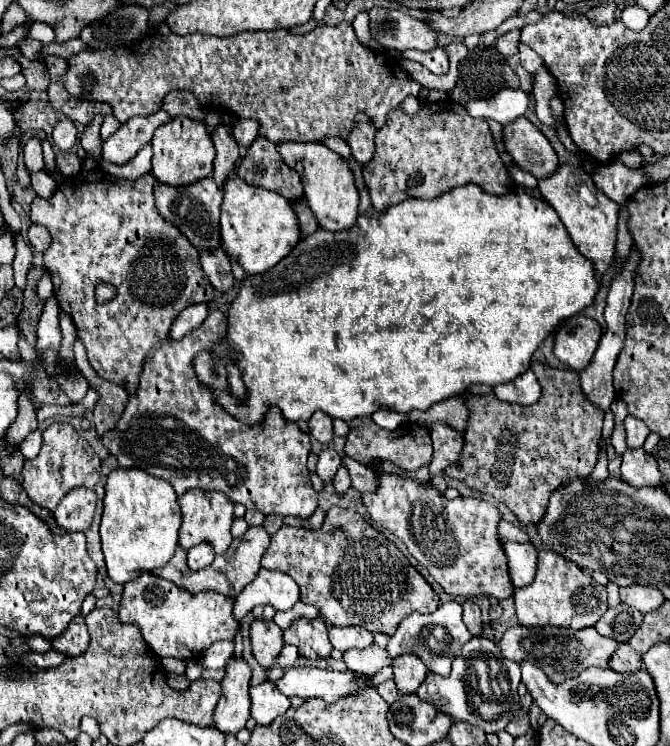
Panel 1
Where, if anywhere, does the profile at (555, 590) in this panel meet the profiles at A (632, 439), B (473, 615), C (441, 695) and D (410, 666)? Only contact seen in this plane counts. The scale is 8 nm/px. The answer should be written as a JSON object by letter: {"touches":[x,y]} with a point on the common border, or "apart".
{"A":"apart","B":"apart","C":"apart","D":"apart"}

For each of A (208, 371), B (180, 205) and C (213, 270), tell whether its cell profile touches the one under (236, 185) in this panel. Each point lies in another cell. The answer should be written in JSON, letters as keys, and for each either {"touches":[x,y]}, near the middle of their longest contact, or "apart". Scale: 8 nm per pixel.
{"A":{"touches":[277,263]},"B":{"touches":[219,217]},"C":{"touches":[224,252]}}

